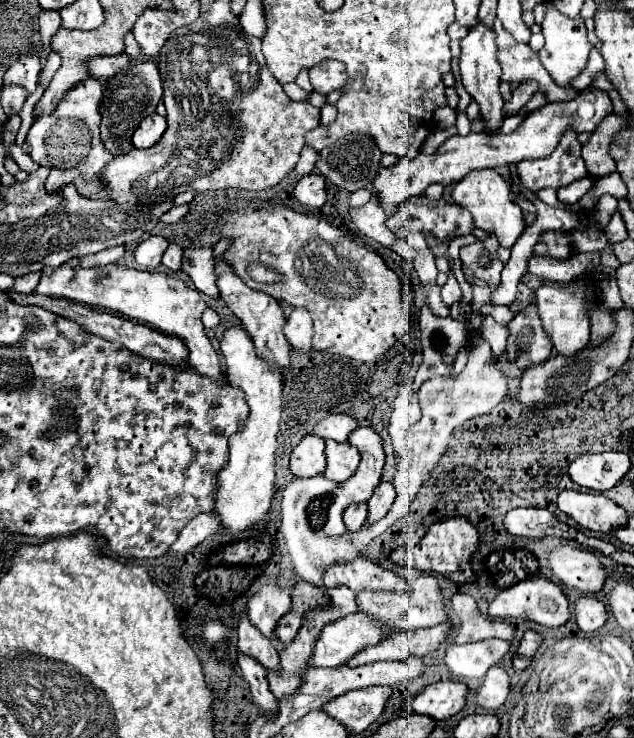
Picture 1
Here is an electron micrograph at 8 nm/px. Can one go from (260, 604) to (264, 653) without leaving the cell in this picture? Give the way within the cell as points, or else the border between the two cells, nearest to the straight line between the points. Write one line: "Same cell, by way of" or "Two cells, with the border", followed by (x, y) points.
Two cells, with the border (246, 614), (250, 622), (270, 640), (279, 653)

